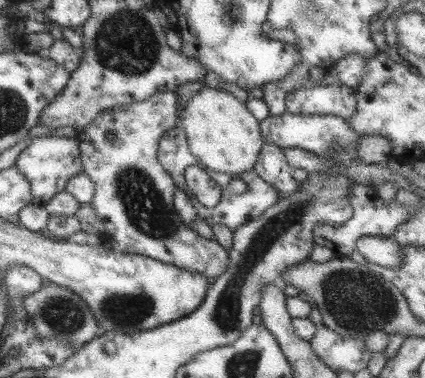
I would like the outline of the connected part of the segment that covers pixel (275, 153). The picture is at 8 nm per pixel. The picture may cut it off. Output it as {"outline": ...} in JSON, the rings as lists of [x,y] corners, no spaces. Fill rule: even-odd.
{"outline":[[[264,141],[254,169],[259,177],[273,185],[281,196],[293,194],[301,188],[300,182],[292,177],[292,168],[283,149],[273,141]]]}

